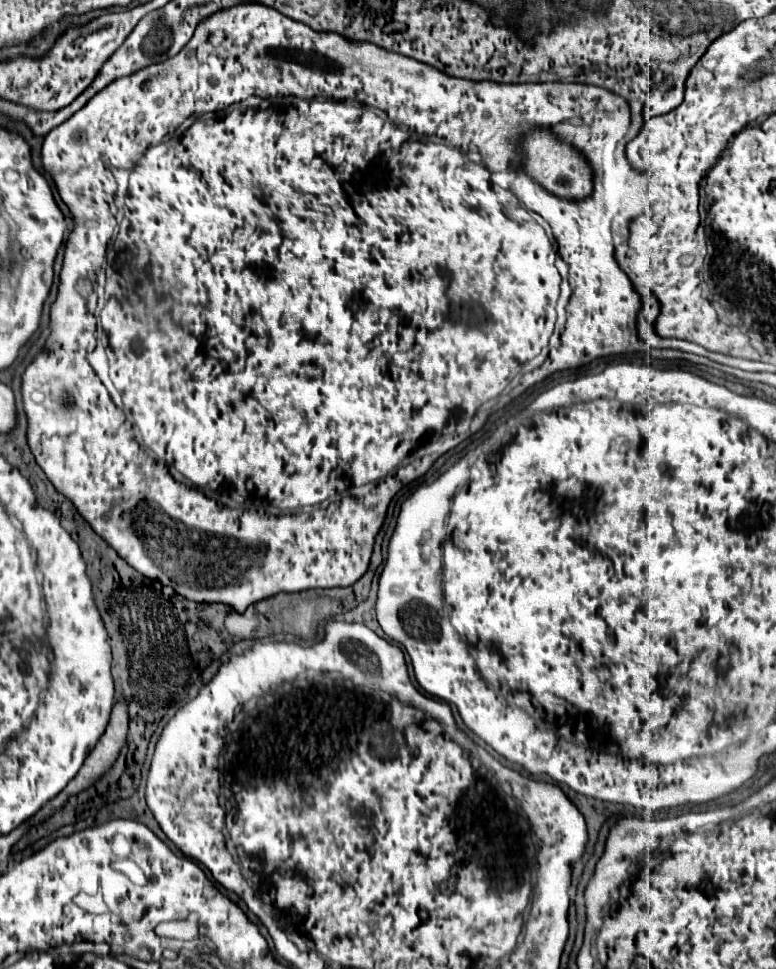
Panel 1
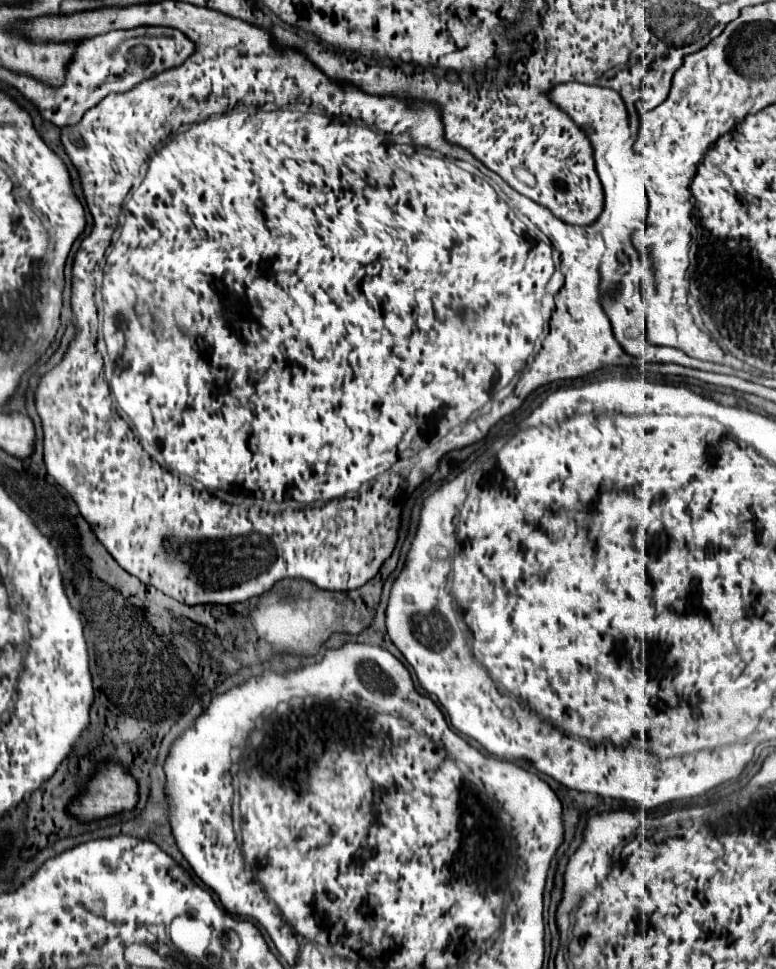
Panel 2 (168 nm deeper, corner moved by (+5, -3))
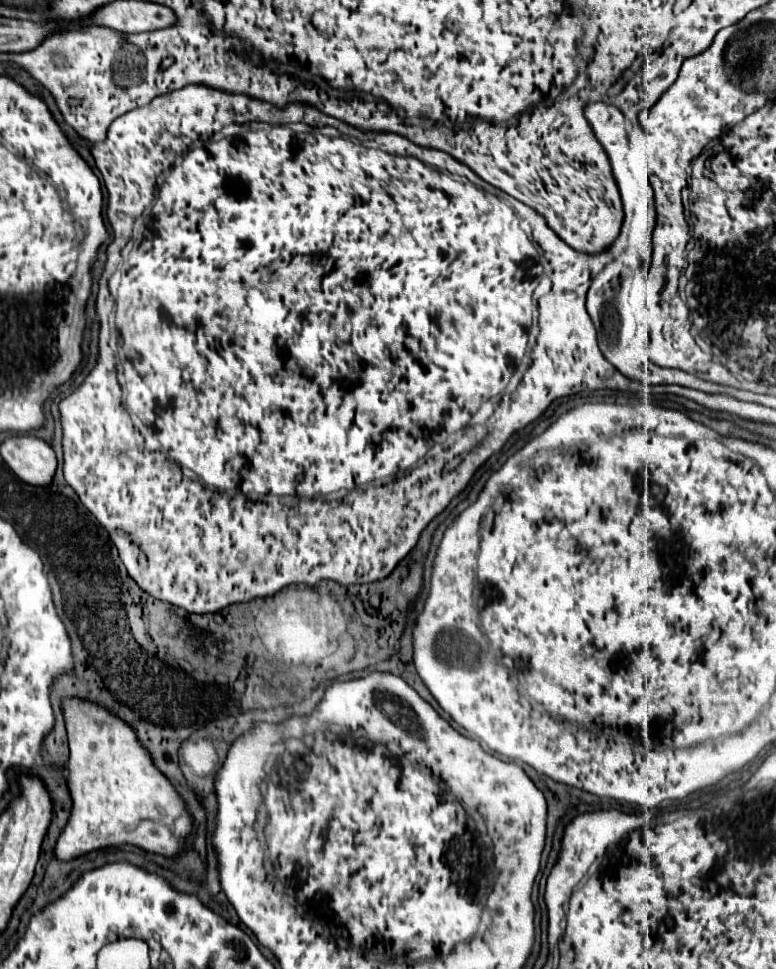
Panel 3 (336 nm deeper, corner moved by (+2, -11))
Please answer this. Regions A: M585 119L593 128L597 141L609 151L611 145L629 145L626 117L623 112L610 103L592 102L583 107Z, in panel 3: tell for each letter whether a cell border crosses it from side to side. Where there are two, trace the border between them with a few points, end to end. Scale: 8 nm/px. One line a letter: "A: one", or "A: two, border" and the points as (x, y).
A: one

